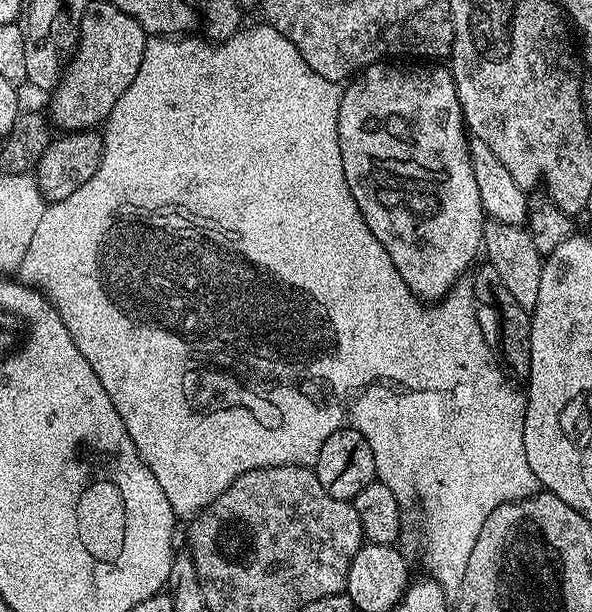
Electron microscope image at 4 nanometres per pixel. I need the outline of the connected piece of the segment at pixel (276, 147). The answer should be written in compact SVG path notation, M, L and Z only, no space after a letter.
M260 23L256 29L240 28L239 32L234 33L231 38L222 43L211 44L203 39L200 41L183 40L187 39L176 39L171 35L148 36L141 67L137 67L137 76L133 79L133 83L129 83L125 95L117 99L113 111L107 116L102 126L103 154L93 179L89 179L89 183L81 183L81 187L77 187L77 191L73 191L69 199L61 199L48 204L45 215L41 215L41 223L37 223L37 231L33 231L29 251L25 251L25 259L21 259L17 277L23 280L24 286L34 287L45 294L53 303L57 315L61 315L61 323L65 323L65 331L69 331L73 343L77 343L77 351L85 355L85 363L89 363L89 367L93 367L93 372L97 374L97 379L101 379L101 387L105 387L105 395L109 395L113 407L117 407L117 415L121 415L121 423L125 423L129 431L129 439L133 439L133 447L137 447L137 455L141 455L145 467L153 471L153 479L157 479L161 491L165 491L165 499L169 499L169 507L173 507L176 518L196 517L245 471L268 469L278 465L314 466L317 455L321 455L321 443L325 443L325 439L329 439L333 431L353 428L361 431L361 435L369 439L369 447L373 447L376 478L384 485L388 485L396 495L415 493L416 499L419 500L419 509L423 512L423 565L427 568L426 576L436 581L443 588L444 593L458 594L461 583L465 579L465 567L469 564L469 555L477 543L477 535L481 535L481 527L485 527L485 519L489 519L489 515L493 515L497 507L510 501L524 501L526 497L535 496L541 489L537 475L533 475L533 467L529 467L529 459L525 459L523 428L525 427L527 394L520 390L518 393L515 390L518 388L511 378L503 374L499 358L492 353L489 343L485 343L485 335L479 326L479 310L475 304L475 290L472 282L460 279L452 285L446 297L434 303L424 304L416 294L411 292L405 279L401 279L397 267L393 267L393 259L389 259L389 251L385 251L385 247L381 247L381 243L377 243L377 239L369 231L357 207L357 199L353 199L349 191L349 183L345 183L345 171L337 135L340 86L336 82L317 75L317 71L313 71L313 67L309 67L309 63L301 59L301 51L297 51L297 47L293 47L293 43L289 43L289 39L281 35L281 31L277 31L266 23Z

